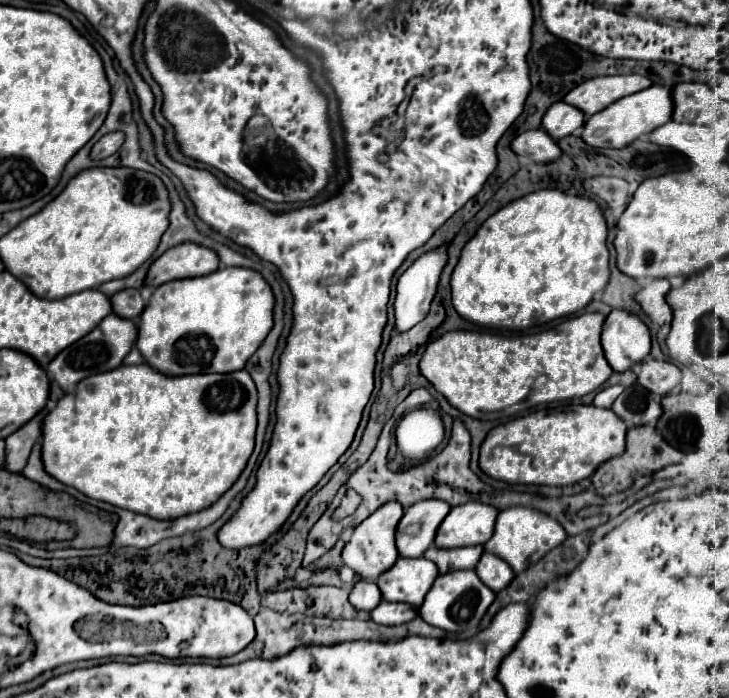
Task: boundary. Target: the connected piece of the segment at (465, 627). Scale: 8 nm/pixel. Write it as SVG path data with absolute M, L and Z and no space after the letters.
M452 571L450 575L438 575L434 587L428 591L420 617L448 633L456 633L460 637L474 637L480 631L480 623L484 613L494 601L494 591L490 591L476 575L476 571Z

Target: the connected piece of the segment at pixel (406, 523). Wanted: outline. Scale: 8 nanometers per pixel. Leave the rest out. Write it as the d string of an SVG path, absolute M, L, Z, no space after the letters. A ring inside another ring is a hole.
M426 499L408 507L396 531L396 547L400 557L422 557L432 545L436 529L448 513L450 505L440 499Z

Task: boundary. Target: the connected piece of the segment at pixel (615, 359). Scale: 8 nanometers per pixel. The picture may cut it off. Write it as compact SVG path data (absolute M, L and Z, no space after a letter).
M612 309L604 321L602 347L616 373L630 371L650 353L650 331L636 317L622 309Z

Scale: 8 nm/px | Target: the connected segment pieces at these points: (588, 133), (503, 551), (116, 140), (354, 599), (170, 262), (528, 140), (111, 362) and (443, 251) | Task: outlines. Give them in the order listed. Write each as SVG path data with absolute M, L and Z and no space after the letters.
M652 85L646 91L640 91L638 95L618 99L618 103L612 103L612 107L608 107L606 111L600 111L598 115L590 117L584 125L582 139L598 149L622 149L632 141L636 141L638 137L648 135L654 129L672 121L672 111L674 111L674 103L670 97L670 87Z
M510 507L506 511L500 511L500 515L496 519L494 535L484 545L484 551L492 553L492 555L498 555L502 561L510 563L512 571L518 575L518 573L526 571L530 565L538 563L554 547L564 543L566 537L568 537L566 531L554 519L550 519L548 515L544 515L536 509L528 509L528 507Z
M114 131L114 133L104 135L104 137L102 137L94 147L92 147L90 157L92 157L92 159L104 159L104 157L114 155L114 153L122 147L124 137L126 137L126 135L124 135L122 131Z
M370 581L356 583L356 587L350 593L350 603L358 611L372 611L374 607L378 607L380 601L382 601L382 595L380 595L378 587L374 583L370 583Z
M188 241L168 249L162 257L158 257L152 263L146 275L146 287L156 289L162 283L168 283L174 279L206 275L216 271L218 263L220 263L220 257L214 249Z
M544 129L524 131L522 135L518 135L512 141L512 151L536 163L550 163L562 155L560 147L550 139L550 135Z
M112 313L106 319L102 319L102 323L94 327L94 331L78 339L78 343L72 343L62 353L58 353L50 361L48 373L52 373L52 379L60 385L62 391L66 391L68 387L74 387L76 383L80 383L82 379L90 375L98 375L98 373L104 373L106 369L118 367L124 361L124 357L130 353L130 349L134 347L136 337L138 337L138 327L134 325L134 321L122 319Z
M448 243L426 251L424 255L420 255L398 279L398 293L396 293L396 301L394 301L394 309L396 309L396 329L394 331L408 331L410 327L414 327L414 323L422 321L426 317L426 311L430 309L430 303L436 295L438 289L438 281L442 275L442 269L448 263Z

